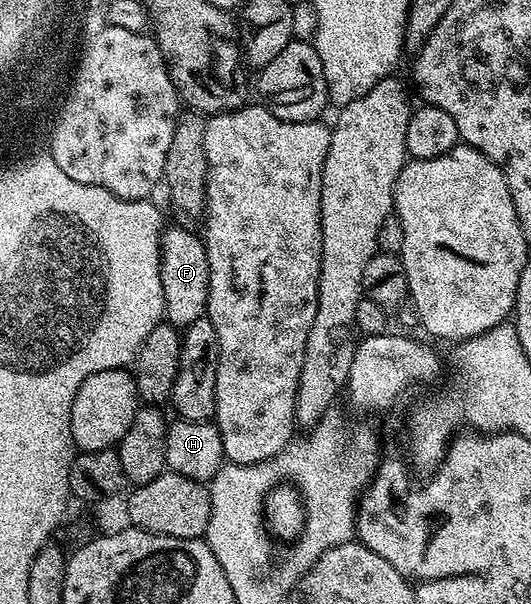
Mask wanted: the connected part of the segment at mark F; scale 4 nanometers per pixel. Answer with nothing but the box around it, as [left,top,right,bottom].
[159,227,209,330]

